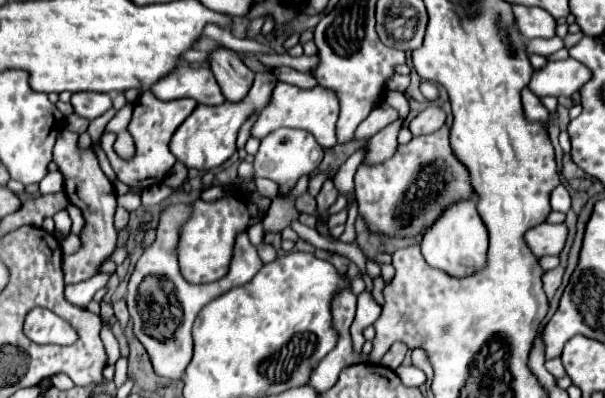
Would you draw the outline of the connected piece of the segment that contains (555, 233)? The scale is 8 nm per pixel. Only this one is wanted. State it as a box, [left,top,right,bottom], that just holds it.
[526,224,568,258]

